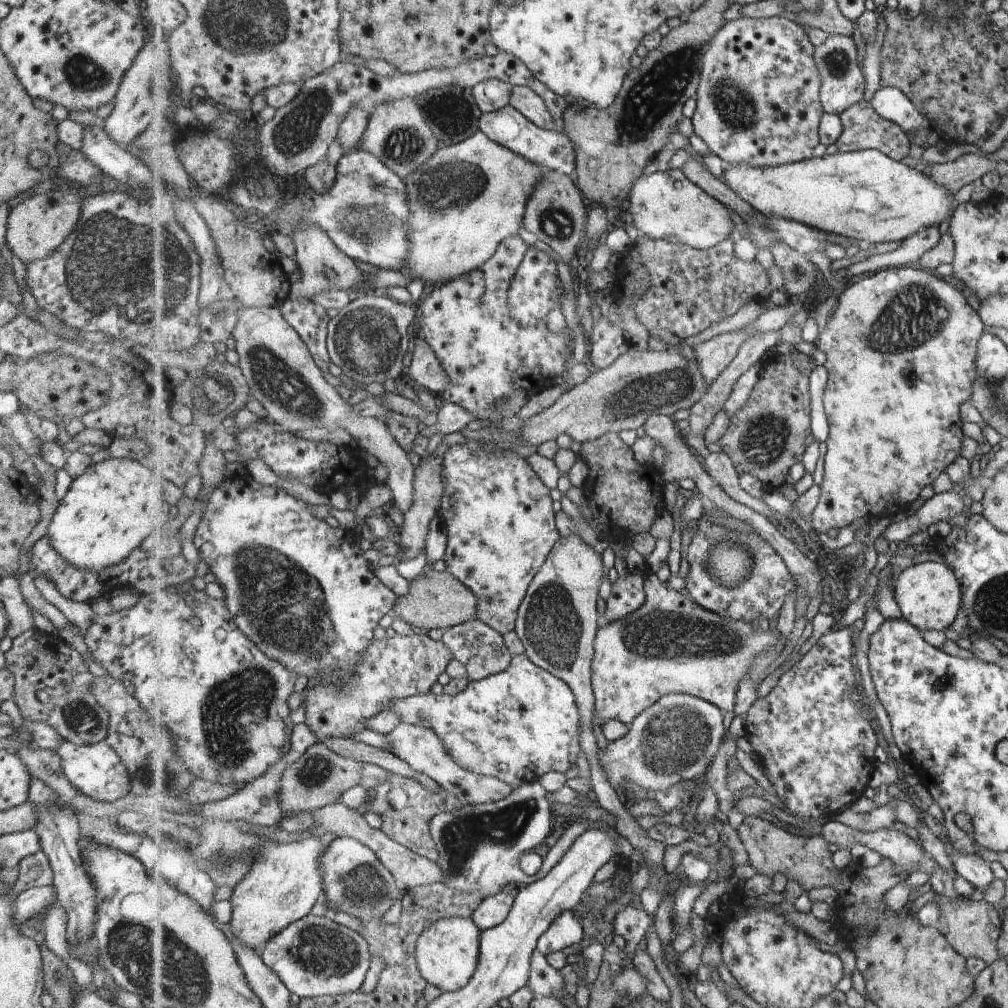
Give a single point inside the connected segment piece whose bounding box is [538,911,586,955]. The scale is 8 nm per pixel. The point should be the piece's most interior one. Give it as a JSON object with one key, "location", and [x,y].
{"location":[567,930]}

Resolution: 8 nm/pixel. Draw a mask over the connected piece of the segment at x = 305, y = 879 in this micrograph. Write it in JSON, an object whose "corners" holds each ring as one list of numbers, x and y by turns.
{"corners":[[309,837,281,844,279,842,275,844,273,840,269,840,263,846,259,860,251,866,249,874,233,889,231,897,233,914,229,925,231,932,237,936,239,942,243,942,260,954,267,942,279,936,285,928,310,915,313,905,322,902,326,885,324,871,321,870,323,868,322,858,329,845,323,846,319,837]]}

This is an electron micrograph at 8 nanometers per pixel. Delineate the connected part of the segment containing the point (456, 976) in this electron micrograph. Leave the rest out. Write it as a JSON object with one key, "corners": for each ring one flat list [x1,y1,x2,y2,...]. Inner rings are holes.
{"corners":[[443,918,429,926,421,934,416,949,418,966,427,982,443,992,456,992,468,986,480,962,482,934,473,918]]}

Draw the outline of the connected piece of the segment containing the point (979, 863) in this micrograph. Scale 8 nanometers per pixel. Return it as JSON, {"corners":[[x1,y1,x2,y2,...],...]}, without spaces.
{"corners":[[953,849,952,854,955,871,977,890,973,898,978,901,983,900,985,890,997,879,993,870,989,868,990,864,973,852,959,852]]}

